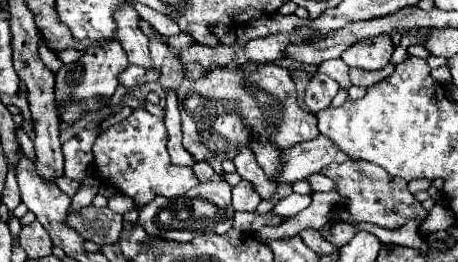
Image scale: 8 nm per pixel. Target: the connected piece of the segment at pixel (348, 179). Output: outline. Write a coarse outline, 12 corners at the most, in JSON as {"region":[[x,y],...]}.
{"region":[[344,161],[324,175],[336,181],[352,213],[398,229],[428,211],[374,163]]}

